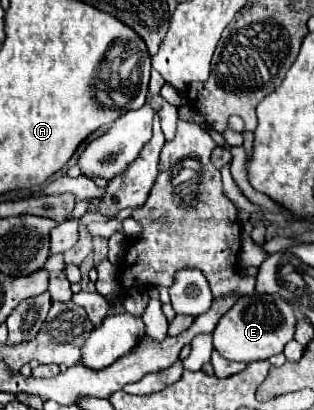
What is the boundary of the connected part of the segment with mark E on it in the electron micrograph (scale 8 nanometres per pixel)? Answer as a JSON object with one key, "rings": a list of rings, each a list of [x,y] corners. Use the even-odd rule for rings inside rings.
{"rings":[[[279,294],[241,296],[215,326],[213,346],[227,360],[237,360],[237,362],[267,360],[273,354],[283,352],[285,344],[293,340],[295,322],[297,320],[295,320],[293,308]]]}

